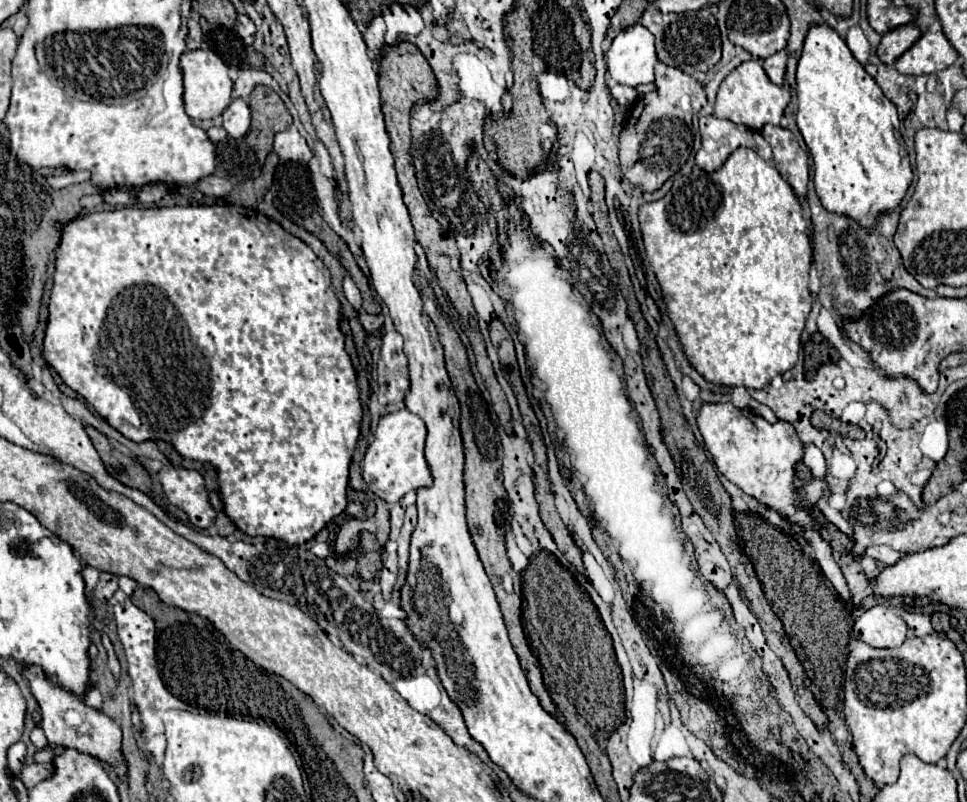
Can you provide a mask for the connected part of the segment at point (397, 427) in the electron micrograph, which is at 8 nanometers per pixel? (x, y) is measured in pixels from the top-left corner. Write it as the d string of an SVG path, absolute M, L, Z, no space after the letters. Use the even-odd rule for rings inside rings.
M408 409L384 415L378 423L378 429L374 431L374 439L368 443L362 461L362 477L368 489L376 497L388 503L396 503L408 491L428 487L428 483L432 483L432 475L424 459L424 441L426 441L426 425L418 415L410 413Z

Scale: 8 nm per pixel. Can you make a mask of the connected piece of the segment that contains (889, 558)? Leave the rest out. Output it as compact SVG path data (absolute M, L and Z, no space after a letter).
M870 545L870 547L866 547L864 555L872 557L872 559L878 559L878 561L882 561L882 563L886 563L886 565L896 563L896 561L902 557L902 553L890 549L890 547L886 547L886 545Z

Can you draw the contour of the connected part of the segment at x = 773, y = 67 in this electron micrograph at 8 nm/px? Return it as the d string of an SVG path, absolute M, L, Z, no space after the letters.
M778 51L778 53L774 53L774 55L770 55L768 59L762 61L762 67L764 67L766 75L768 75L770 81L776 83L776 85L782 85L782 83L784 83L784 67L786 67L786 59L788 59L786 51Z

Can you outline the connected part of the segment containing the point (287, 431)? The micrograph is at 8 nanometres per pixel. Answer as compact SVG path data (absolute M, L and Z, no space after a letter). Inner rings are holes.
M186 205L186 207L124 207L124 209L114 209L114 211L98 211L98 213L90 213L86 217L78 217L70 223L66 223L62 227L62 241L60 241L60 249L56 255L56 273L54 273L54 287L52 287L52 295L50 295L50 317L48 317L48 327L46 327L46 337L44 337L44 359L58 371L58 375L62 377L62 381L74 389L78 395L82 395L94 409L98 415L102 415L108 425L112 425L116 431L120 431L124 437L132 439L132 441L148 441L148 439L164 439L168 443L172 443L176 447L176 451L182 457L194 459L194 461L204 461L204 463L212 463L218 469L218 485L220 485L220 495L224 501L224 511L228 513L228 517L234 521L234 525L238 529L242 529L248 535L264 535L264 537L276 537L282 539L290 545L302 545L306 541L310 541L332 517L340 515L346 509L346 487L348 487L348 465L360 435L360 421L362 421L362 405L358 399L358 385L356 385L356 371L350 363L348 353L344 351L344 335L340 333L340 301L336 299L332 285L330 285L330 271L328 267L314 255L314 251L300 241L298 237L290 235L288 231L284 231L276 221L268 219L266 215L254 211L254 209L246 209L246 207L236 207L236 205L206 205L206 207L194 207L194 205Z

